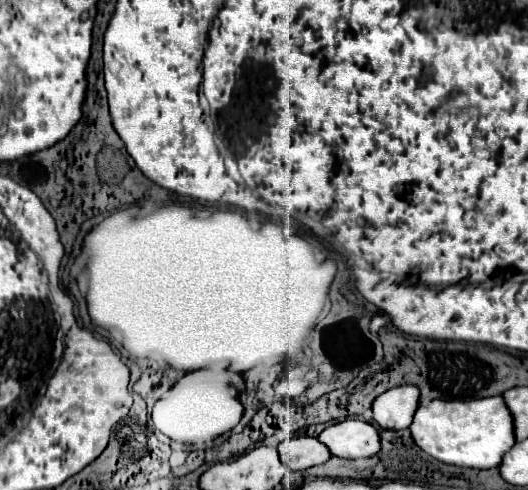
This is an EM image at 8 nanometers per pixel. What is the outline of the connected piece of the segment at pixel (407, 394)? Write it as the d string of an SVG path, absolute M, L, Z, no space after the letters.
M397 386L373 402L373 420L383 430L403 430L409 428L413 414L419 404L419 392L413 386Z

